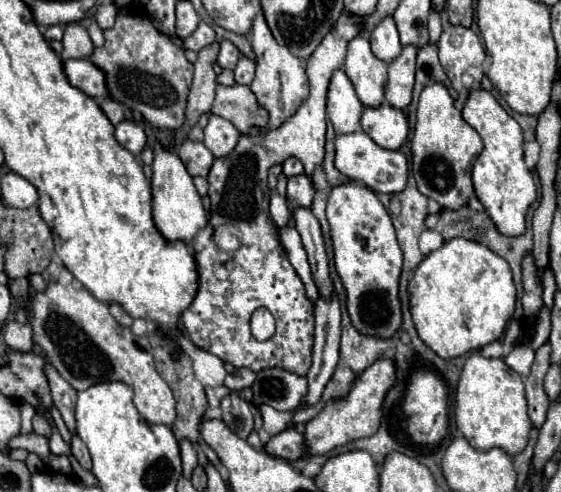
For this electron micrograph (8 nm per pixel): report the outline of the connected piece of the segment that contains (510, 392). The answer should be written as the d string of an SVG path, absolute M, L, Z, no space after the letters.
M472 353L460 373L454 417L458 429L478 451L500 447L508 455L516 455L526 447L532 429L520 375L516 375L516 371L512 371L502 359L488 359L480 353Z

